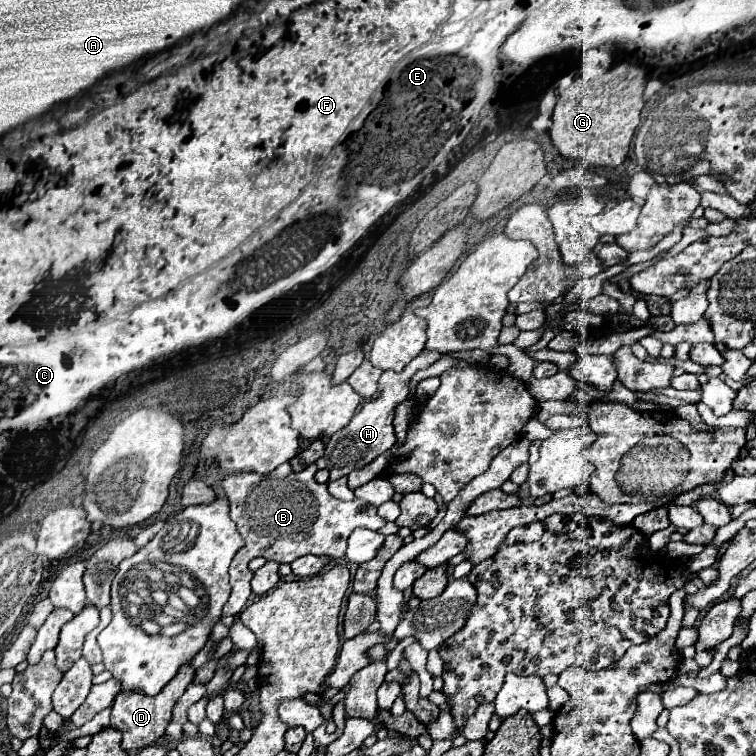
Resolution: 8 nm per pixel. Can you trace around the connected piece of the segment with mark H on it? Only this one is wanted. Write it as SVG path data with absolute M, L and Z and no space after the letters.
M422 349L422 353L418 353L418 357L414 357L410 361L410 365L406 365L406 369L402 369L400 373L396 371L384 371L382 377L380 377L380 397L370 401L370 403L364 403L362 409L350 419L350 423L340 429L338 433L334 433L330 439L328 439L328 445L326 445L326 453L324 453L324 459L328 463L328 471L330 471L330 481L332 479L338 479L342 475L348 475L350 471L354 469L362 469L364 465L372 463L378 455L386 453L394 443L396 443L396 433L394 433L394 425L392 425L392 419L394 419L394 409L408 397L410 393L410 387L408 383L412 381L414 373L420 371L420 369L426 369L430 367L432 363L436 363L442 355L438 351L428 351L428 349Z

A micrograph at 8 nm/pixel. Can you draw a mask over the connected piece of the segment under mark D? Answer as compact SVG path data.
M182 665L182 669L178 669L176 677L166 685L166 689L162 689L162 693L154 695L154 697L146 697L144 693L138 691L120 691L112 703L112 715L110 715L110 727L118 729L122 733L122 749L124 751L132 751L132 749L144 749L148 745L152 745L156 739L160 739L166 731L166 725L172 719L172 707L174 703L182 697L184 689L192 683L196 669L190 665Z

